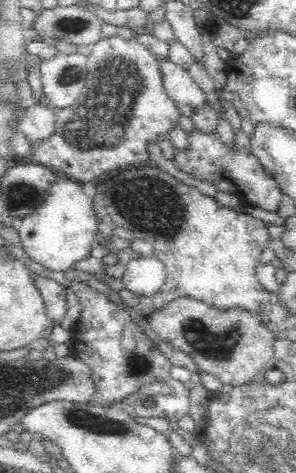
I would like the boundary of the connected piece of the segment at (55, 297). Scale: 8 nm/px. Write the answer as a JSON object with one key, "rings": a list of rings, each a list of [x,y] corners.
{"rings":[[[28,269],[28,275],[36,287],[36,291],[40,293],[42,301],[48,315],[48,318],[52,323],[58,323],[62,321],[66,316],[66,286],[60,285],[52,278],[47,278],[42,274],[35,274]]]}

